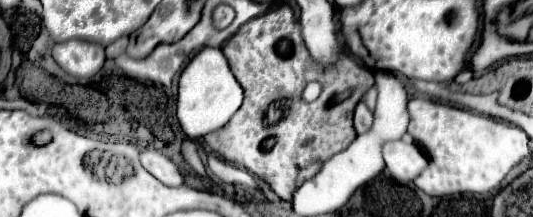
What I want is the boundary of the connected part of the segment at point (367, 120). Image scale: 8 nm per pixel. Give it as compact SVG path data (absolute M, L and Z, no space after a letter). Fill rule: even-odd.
M364 101L358 103L356 107L356 113L354 113L354 127L356 127L356 133L366 133L366 129L370 129L374 123L374 113L366 107Z

